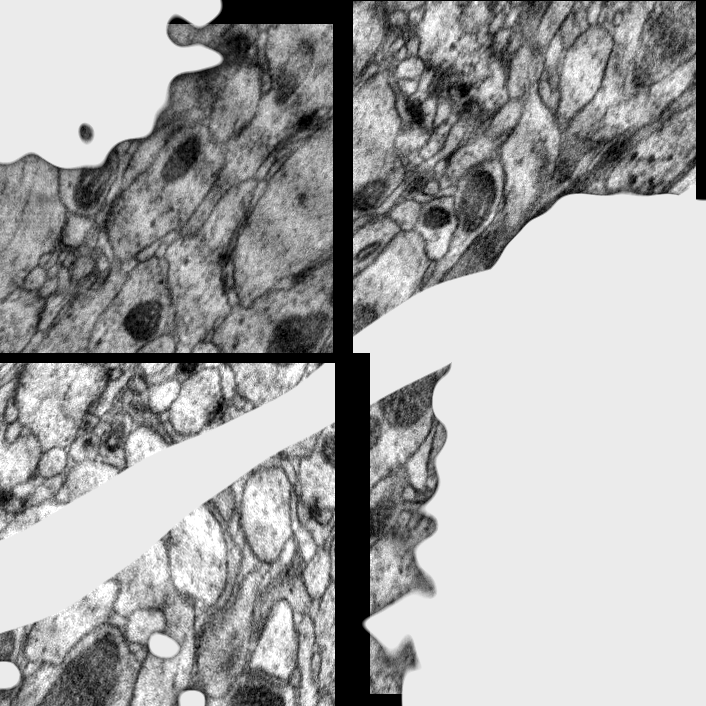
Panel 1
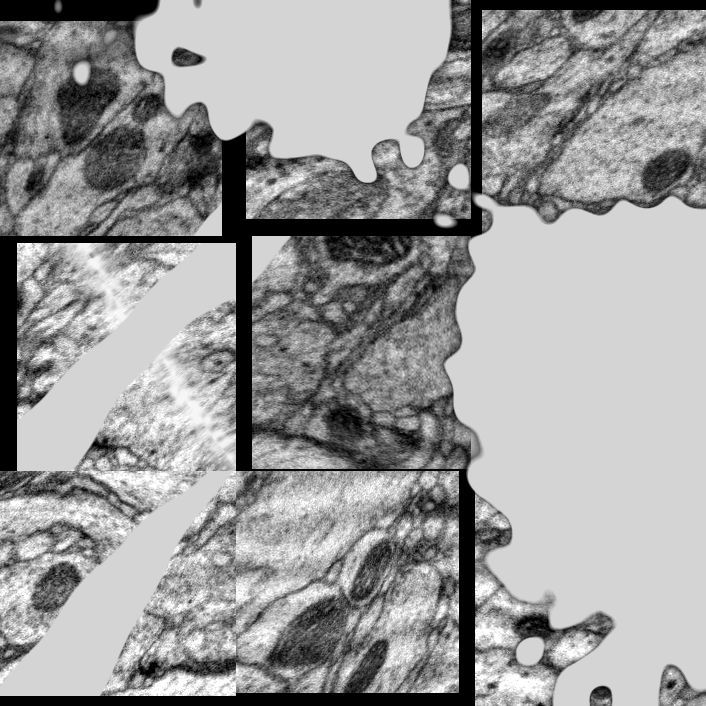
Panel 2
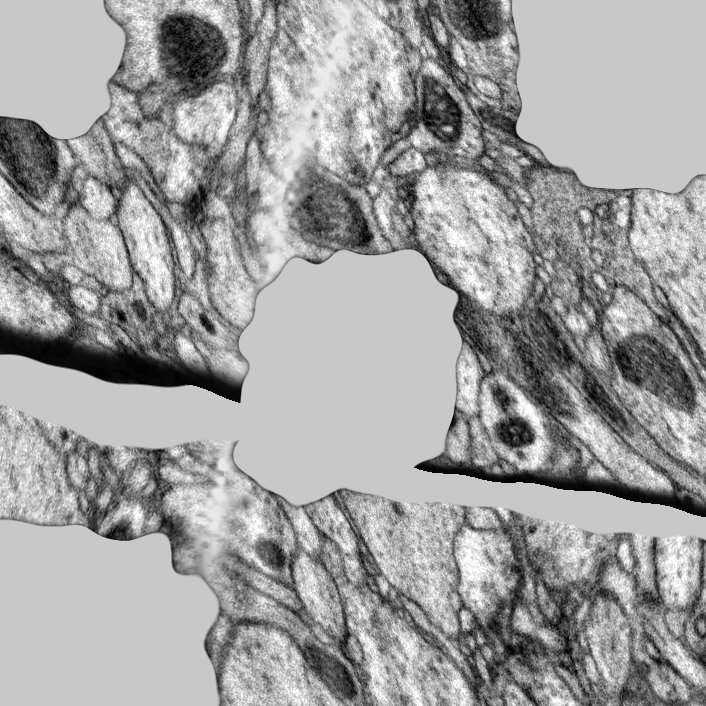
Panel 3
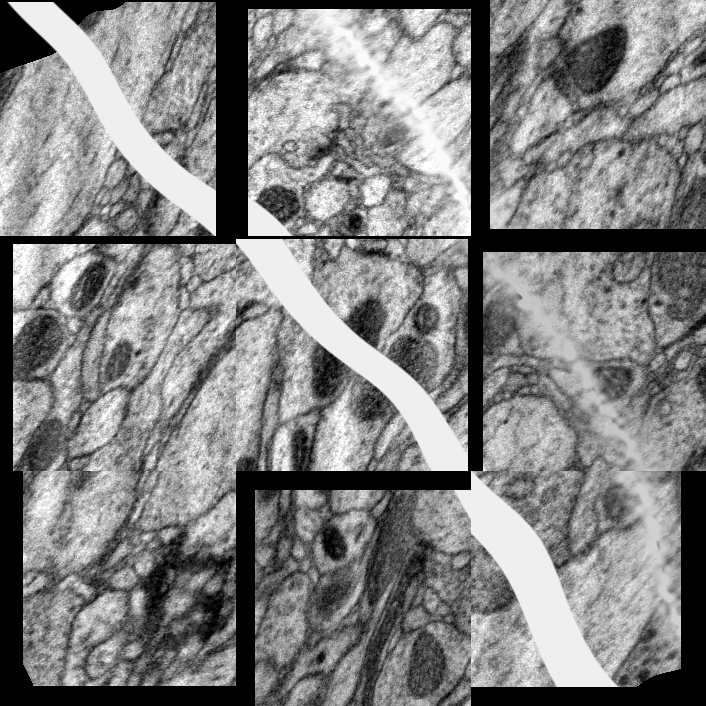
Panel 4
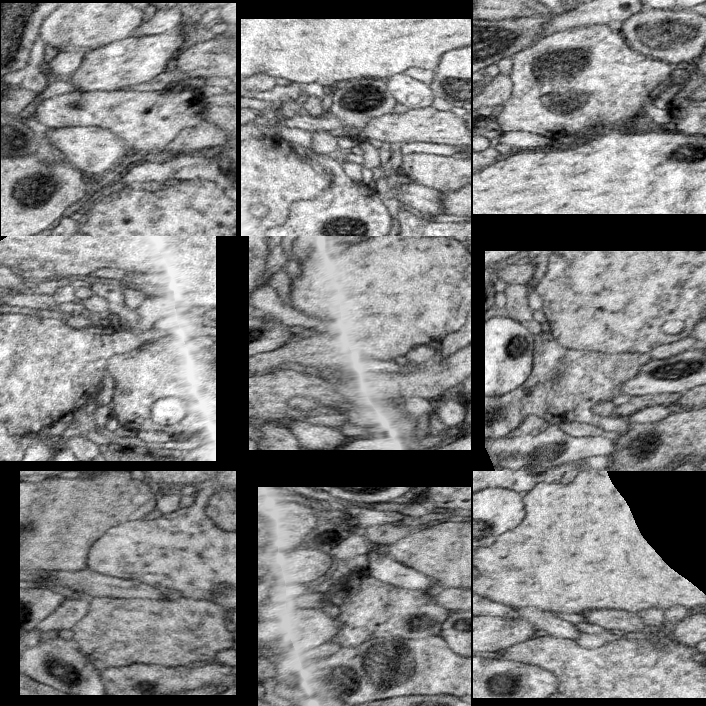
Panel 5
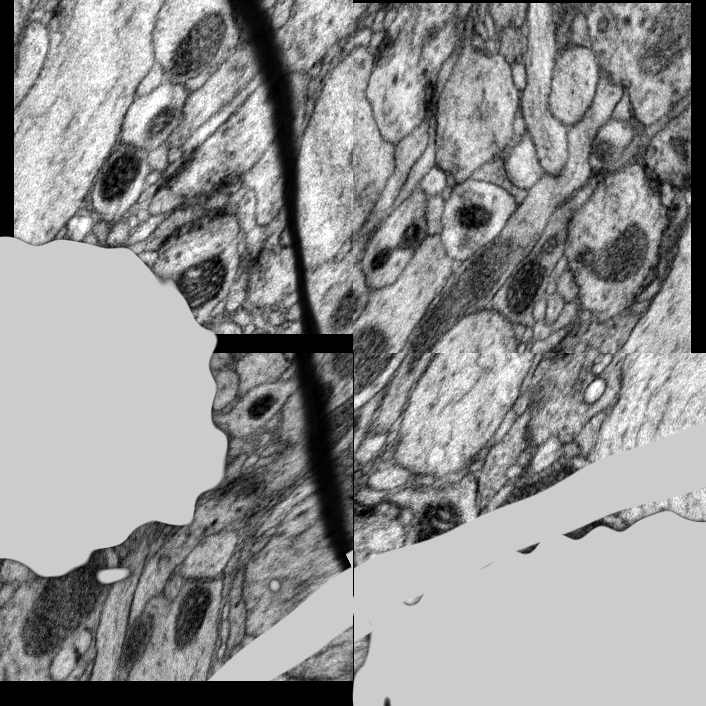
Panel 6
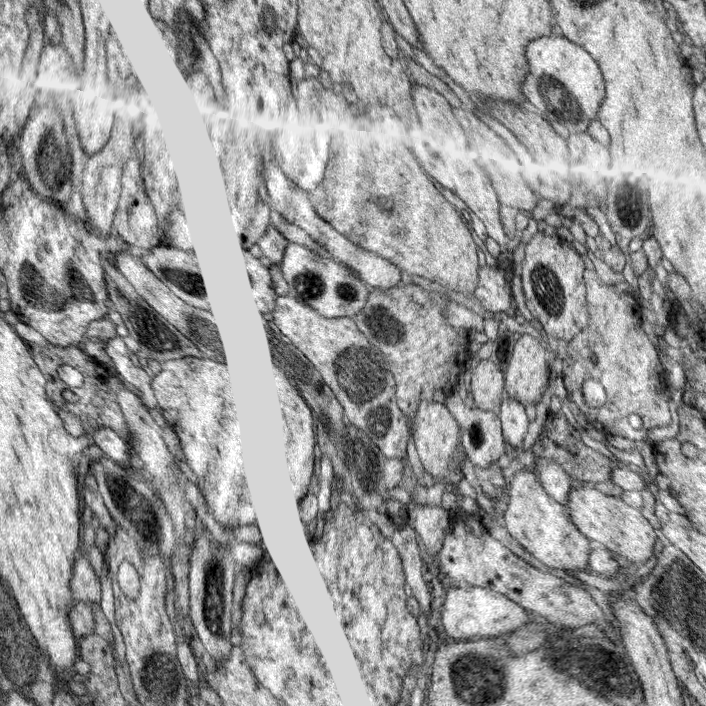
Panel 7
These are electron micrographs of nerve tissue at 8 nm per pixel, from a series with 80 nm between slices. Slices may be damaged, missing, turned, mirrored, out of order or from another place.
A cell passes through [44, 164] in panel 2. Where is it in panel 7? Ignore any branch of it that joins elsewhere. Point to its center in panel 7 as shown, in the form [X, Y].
[322, 286]

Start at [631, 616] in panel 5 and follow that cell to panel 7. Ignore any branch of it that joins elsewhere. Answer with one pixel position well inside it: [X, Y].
[397, 14]

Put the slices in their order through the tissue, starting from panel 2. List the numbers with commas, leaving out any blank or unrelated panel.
2, 1, 4, 3, 6, 7, 5

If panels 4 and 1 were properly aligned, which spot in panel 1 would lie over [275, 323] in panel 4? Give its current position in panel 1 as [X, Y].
[250, 298]

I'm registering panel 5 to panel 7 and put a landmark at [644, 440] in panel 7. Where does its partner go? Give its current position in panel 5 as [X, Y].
[105, 399]

